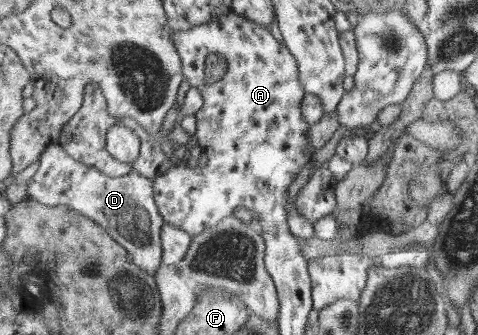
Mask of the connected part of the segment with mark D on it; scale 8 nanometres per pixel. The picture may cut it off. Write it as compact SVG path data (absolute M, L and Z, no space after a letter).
M51 143L42 150L39 167L27 184L27 196L50 206L66 205L75 211L80 211L84 216L94 219L95 223L105 228L112 238L125 247L125 250L129 250L129 254L133 255L133 263L141 267L141 270L147 271L149 277L155 277L161 265L164 265L162 261L162 228L166 222L156 202L152 179L144 179L137 172L113 178L96 167L76 160L72 155L69 155L69 152L65 151L61 144Z

